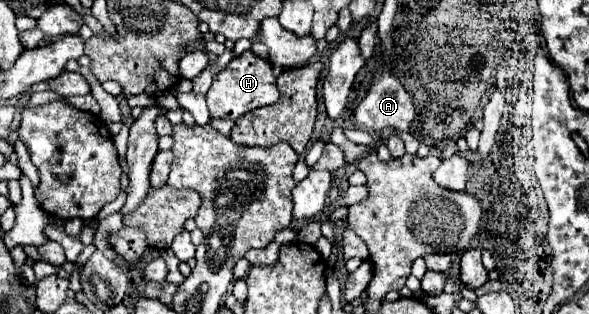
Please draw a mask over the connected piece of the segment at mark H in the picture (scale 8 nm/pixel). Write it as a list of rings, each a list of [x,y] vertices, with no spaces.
[[[247,50],[241,56],[235,56],[227,68],[223,68],[221,72],[215,74],[213,84],[211,84],[209,92],[205,94],[205,98],[207,98],[211,116],[237,120],[245,112],[275,104],[279,100],[279,90],[275,84],[275,74],[273,74],[271,64],[267,60],[255,56],[251,50]]]

